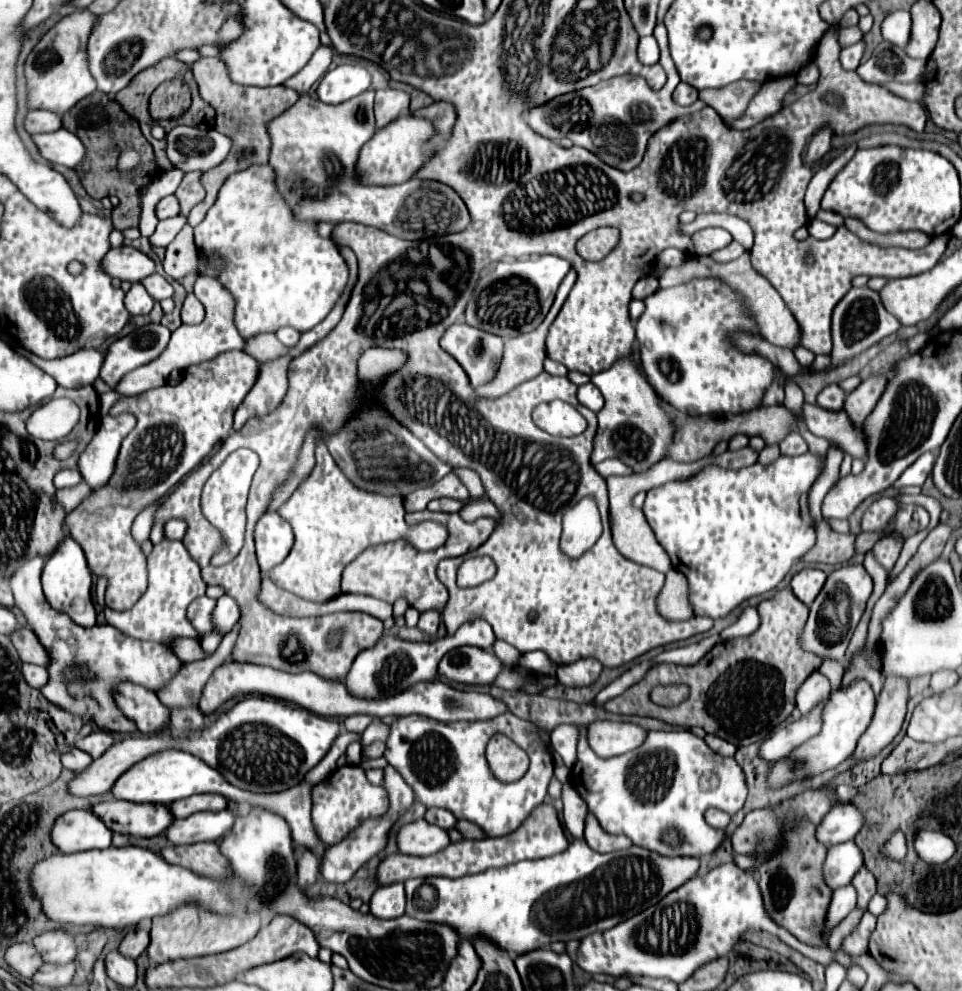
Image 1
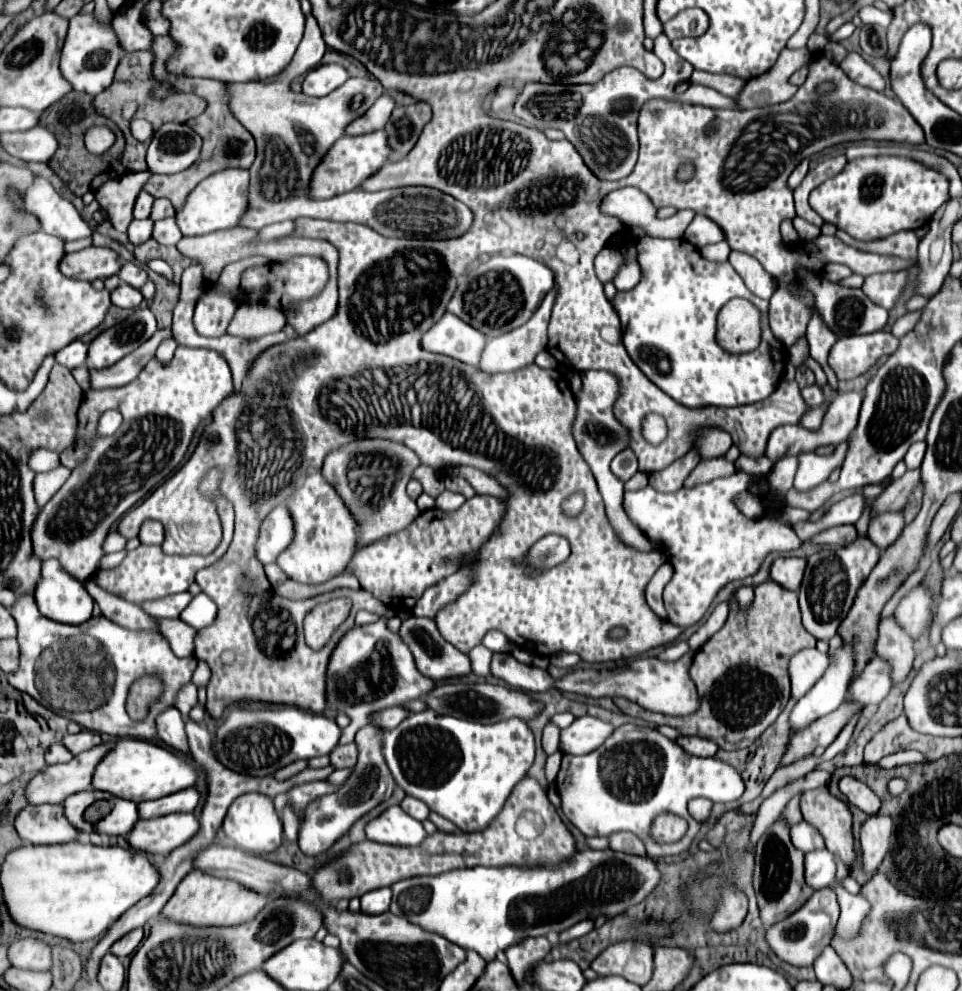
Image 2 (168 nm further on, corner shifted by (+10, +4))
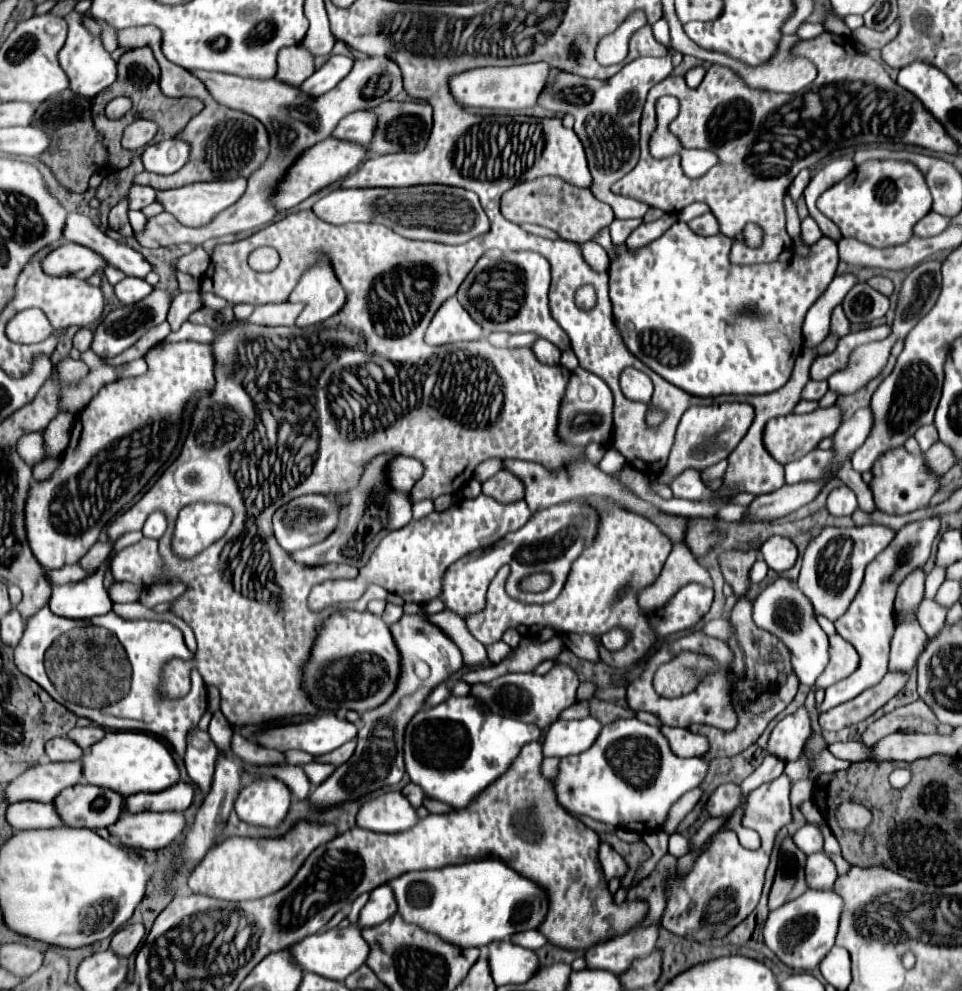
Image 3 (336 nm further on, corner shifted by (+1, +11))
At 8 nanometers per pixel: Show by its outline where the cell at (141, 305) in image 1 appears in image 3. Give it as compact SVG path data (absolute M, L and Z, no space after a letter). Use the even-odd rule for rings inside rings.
M123 278L117 286L115 286L115 296L123 302L123 304L135 304L143 298L147 298L153 292L153 286L149 286L145 280L141 278Z

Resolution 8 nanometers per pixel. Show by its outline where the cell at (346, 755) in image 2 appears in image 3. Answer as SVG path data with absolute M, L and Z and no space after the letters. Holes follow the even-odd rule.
M351 740L351 742L343 744L341 748L337 748L337 750L329 752L329 754L325 754L325 756L317 756L315 760L317 760L317 762L329 762L329 764L341 766L341 764L345 764L345 762L347 762L347 760L353 756L355 746L357 746L357 742L355 742L355 740Z

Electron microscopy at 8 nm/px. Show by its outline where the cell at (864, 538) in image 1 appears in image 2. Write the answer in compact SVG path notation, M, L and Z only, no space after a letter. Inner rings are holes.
M920 469L916 471L906 471L900 479L894 479L884 493L872 503L872 515L882 513L882 511L898 511L904 509L908 503L908 497L912 495L914 487L920 483Z

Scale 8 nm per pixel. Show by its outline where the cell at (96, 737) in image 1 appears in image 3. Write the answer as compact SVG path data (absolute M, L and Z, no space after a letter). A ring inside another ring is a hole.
M87 726L87 728L73 728L67 736L87 752L87 750L89 750L95 742L99 742L105 734L107 734L107 732L105 732L101 726Z

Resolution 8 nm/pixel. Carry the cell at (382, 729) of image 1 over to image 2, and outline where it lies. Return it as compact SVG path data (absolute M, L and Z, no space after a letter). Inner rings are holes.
M400 705L400 707L392 707L388 711L382 711L378 715L372 715L372 723L382 725L384 729L392 729L392 727L400 725L408 715L410 715L410 711Z

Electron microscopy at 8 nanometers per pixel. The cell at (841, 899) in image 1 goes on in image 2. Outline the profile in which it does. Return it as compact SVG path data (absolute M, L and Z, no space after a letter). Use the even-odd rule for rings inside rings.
M830 887L818 889L798 911L794 911L786 919L766 929L766 943L776 953L778 959L794 967L810 967L816 961L816 957L824 951L824 947L830 943L834 935L834 927L838 923L838 915L840 915L840 907L834 891Z

